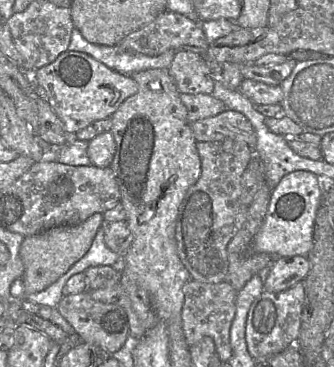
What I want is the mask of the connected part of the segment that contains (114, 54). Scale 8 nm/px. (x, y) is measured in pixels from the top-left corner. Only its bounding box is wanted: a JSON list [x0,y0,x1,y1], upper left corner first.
[68,27,176,75]

